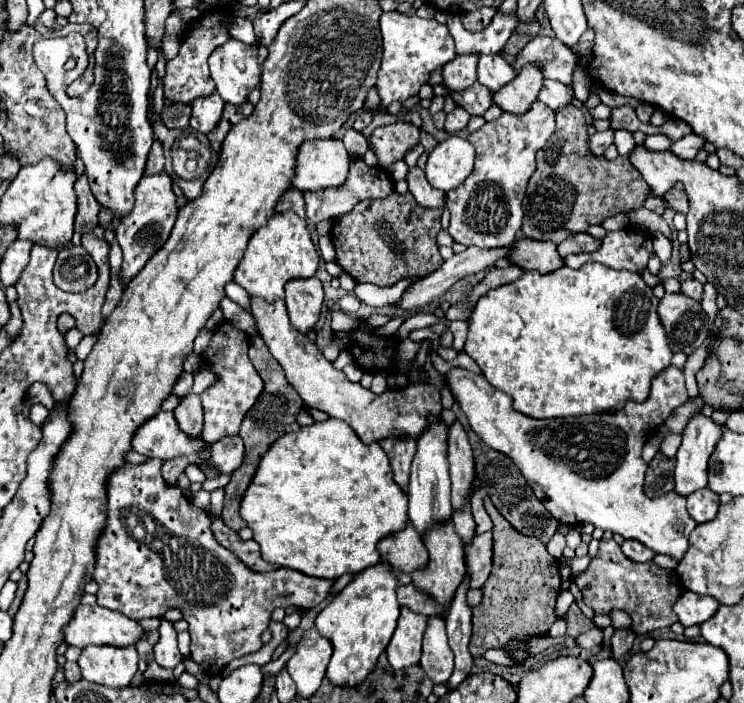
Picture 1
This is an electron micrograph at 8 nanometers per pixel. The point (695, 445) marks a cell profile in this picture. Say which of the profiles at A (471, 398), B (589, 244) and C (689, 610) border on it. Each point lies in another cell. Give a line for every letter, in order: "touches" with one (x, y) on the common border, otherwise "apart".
A: touches (678, 493)
B: apart
C: apart

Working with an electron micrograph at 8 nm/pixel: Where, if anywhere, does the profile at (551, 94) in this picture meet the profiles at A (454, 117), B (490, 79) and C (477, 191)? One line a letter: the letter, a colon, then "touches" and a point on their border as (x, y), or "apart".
A: apart
B: apart
C: touches (546, 105)

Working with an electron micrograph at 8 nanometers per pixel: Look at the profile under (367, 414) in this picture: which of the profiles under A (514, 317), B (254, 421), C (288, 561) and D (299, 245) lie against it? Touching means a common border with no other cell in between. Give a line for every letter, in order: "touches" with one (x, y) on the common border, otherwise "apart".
A: apart
B: touches (283, 370)
C: touches (353, 430)
D: touches (265, 299)

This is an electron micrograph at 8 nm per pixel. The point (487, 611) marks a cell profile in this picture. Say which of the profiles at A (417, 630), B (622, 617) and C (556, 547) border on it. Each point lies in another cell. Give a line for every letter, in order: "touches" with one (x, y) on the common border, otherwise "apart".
A: apart
B: apart
C: touches (549, 552)

